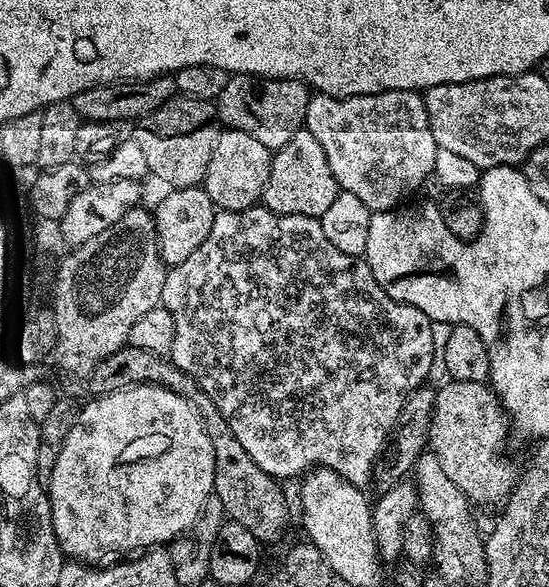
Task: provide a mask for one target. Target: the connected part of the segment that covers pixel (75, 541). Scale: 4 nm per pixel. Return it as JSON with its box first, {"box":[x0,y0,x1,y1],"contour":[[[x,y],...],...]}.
{"box":[49,383,215,565],"contour":[[[142,383],[140,387],[130,387],[124,391],[114,391],[108,395],[100,395],[90,400],[92,403],[83,403],[79,420],[73,425],[73,429],[69,433],[69,437],[65,437],[65,445],[61,445],[61,449],[57,453],[55,458],[55,464],[53,465],[53,473],[49,480],[49,498],[51,500],[51,520],[53,521],[53,533],[57,537],[59,542],[59,548],[62,549],[64,556],[68,560],[76,563],[86,563],[88,565],[99,565],[104,561],[114,560],[116,557],[127,557],[132,553],[142,552],[144,549],[155,549],[160,545],[170,545],[175,542],[175,538],[178,535],[184,535],[189,528],[197,521],[197,517],[201,513],[201,509],[205,505],[205,501],[211,496],[215,489],[215,462],[213,461],[213,445],[209,445],[209,437],[205,433],[203,428],[203,422],[199,420],[199,415],[196,413],[194,407],[191,406],[187,400],[182,399],[177,393],[173,393],[168,387],[154,387],[151,383]]]}

